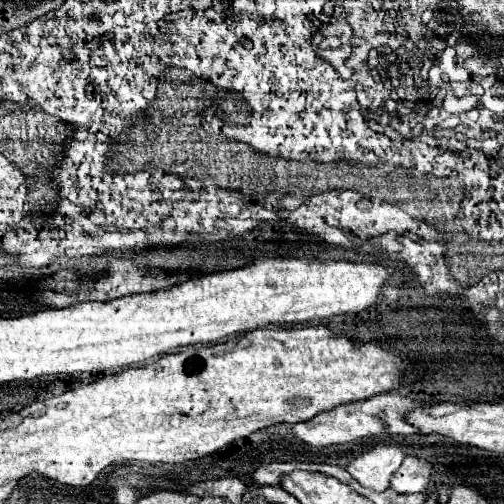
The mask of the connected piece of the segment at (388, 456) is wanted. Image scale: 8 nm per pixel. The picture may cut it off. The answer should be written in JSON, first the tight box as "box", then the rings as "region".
{"box":[346,445,404,491],"region":[[[376,445],[364,453],[360,453],[346,471],[362,485],[376,491],[384,491],[390,487],[390,477],[396,473],[400,463],[404,461],[404,453],[396,445]]]}

